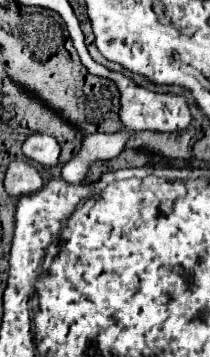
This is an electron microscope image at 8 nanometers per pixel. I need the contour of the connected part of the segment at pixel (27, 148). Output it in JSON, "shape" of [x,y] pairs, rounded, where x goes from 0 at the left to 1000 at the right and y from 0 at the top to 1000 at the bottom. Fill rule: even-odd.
{"shape":[[[152,375],[105,403],[105,426],[133,448],[152,448],[210,471],[257,471],[257,465],[276,465],[276,448],[286,448],[276,392],[248,381],[219,381],[219,375]]]}

